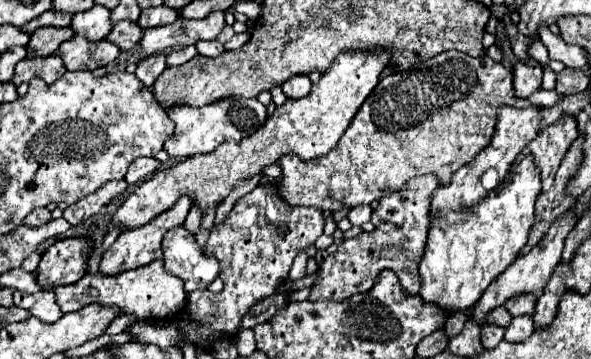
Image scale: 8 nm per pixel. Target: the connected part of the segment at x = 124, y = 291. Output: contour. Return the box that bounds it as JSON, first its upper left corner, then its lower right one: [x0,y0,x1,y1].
[54,260,186,320]

